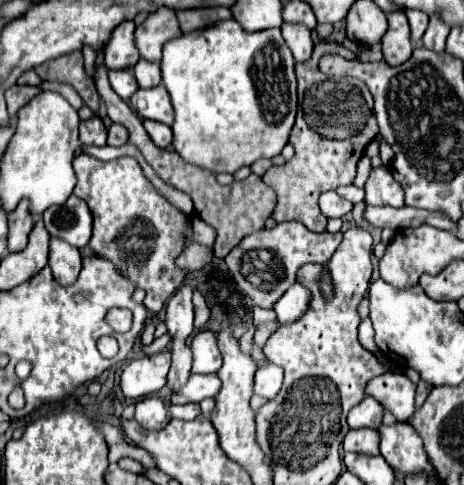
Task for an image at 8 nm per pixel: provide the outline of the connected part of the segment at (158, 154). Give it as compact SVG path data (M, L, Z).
M102 66L102 68L96 68L96 76L94 76L94 82L96 82L96 88L102 96L102 100L106 102L108 106L108 116L112 118L112 122L120 122L128 128L130 132L130 142L142 152L142 156L146 158L146 162L154 168L154 172L164 180L168 182L170 186L174 186L178 190L184 190L192 202L194 202L194 210L196 214L208 222L216 232L218 232L218 238L216 238L216 244L214 244L214 256L216 258L226 258L228 252L248 234L252 232L258 232L264 228L264 222L268 220L268 216L272 214L274 206L276 206L276 192L266 186L262 182L260 176L256 174L250 174L246 180L242 182L232 182L228 186L220 186L216 182L216 176L208 170L200 170L188 162L184 162L180 158L178 152L174 150L166 150L166 148L158 148L156 144L152 144L148 132L144 130L140 118L128 108L126 102L120 100L120 96L110 88L110 82L108 82L108 68Z

